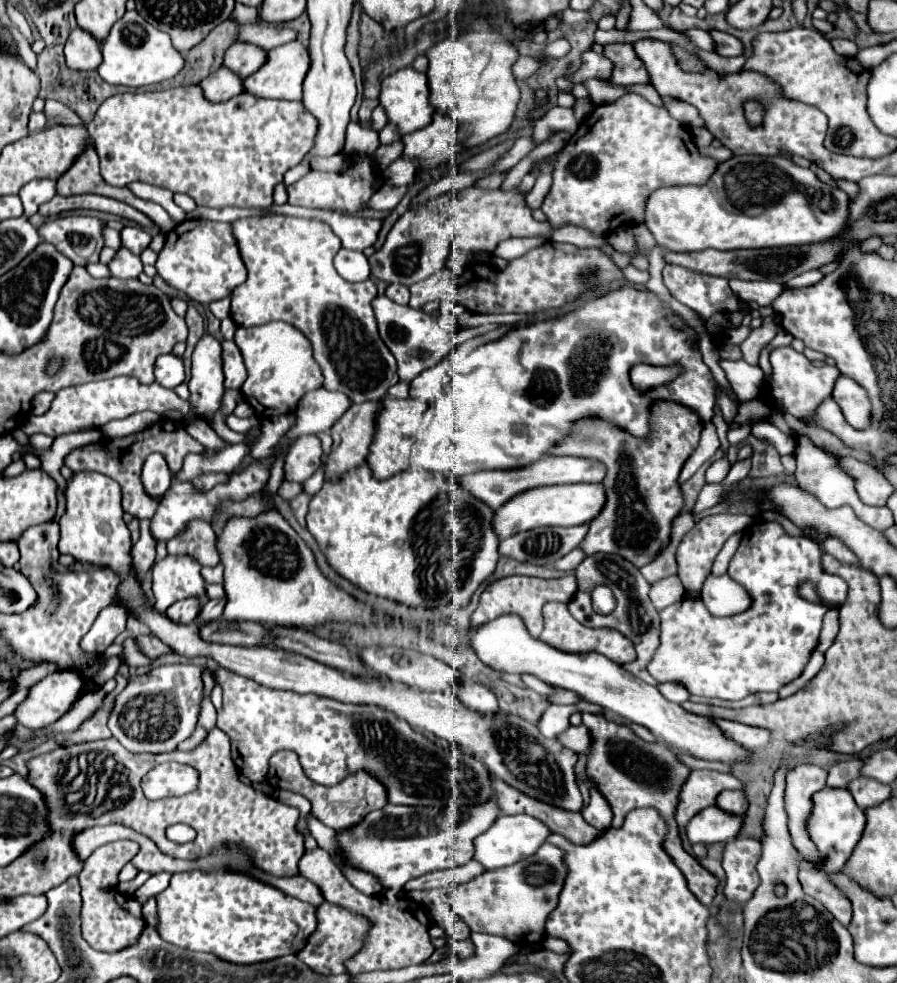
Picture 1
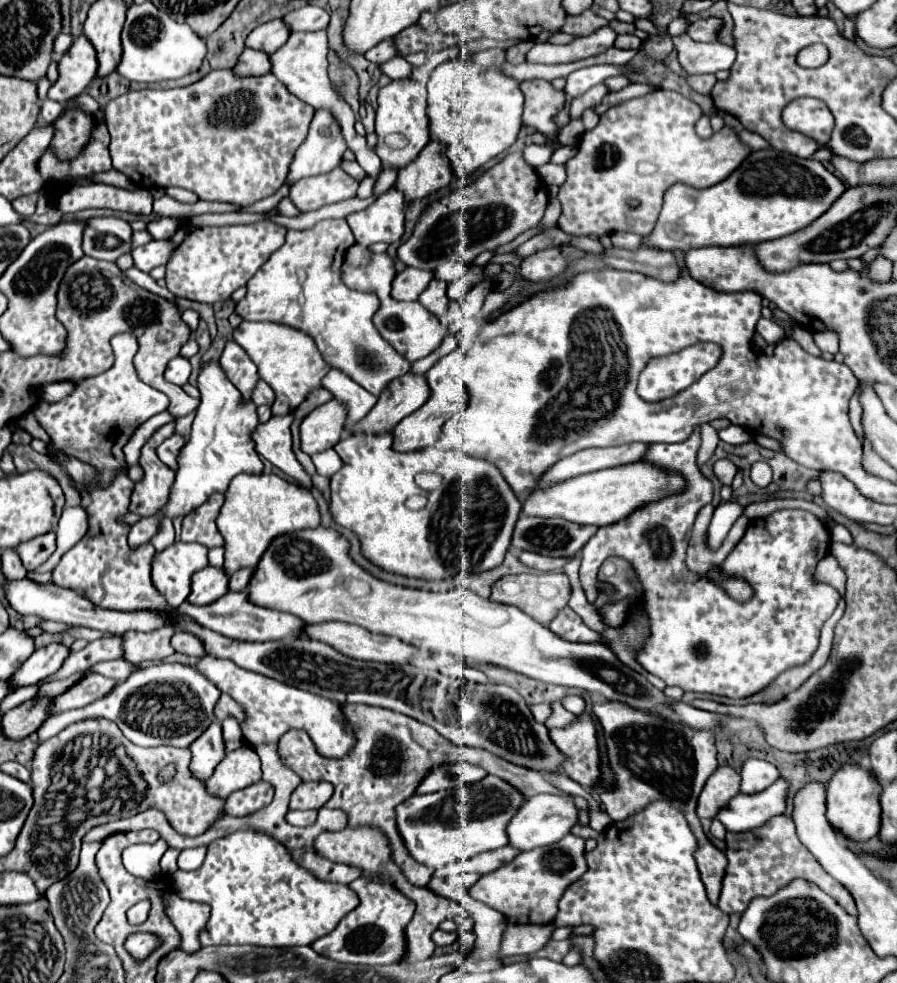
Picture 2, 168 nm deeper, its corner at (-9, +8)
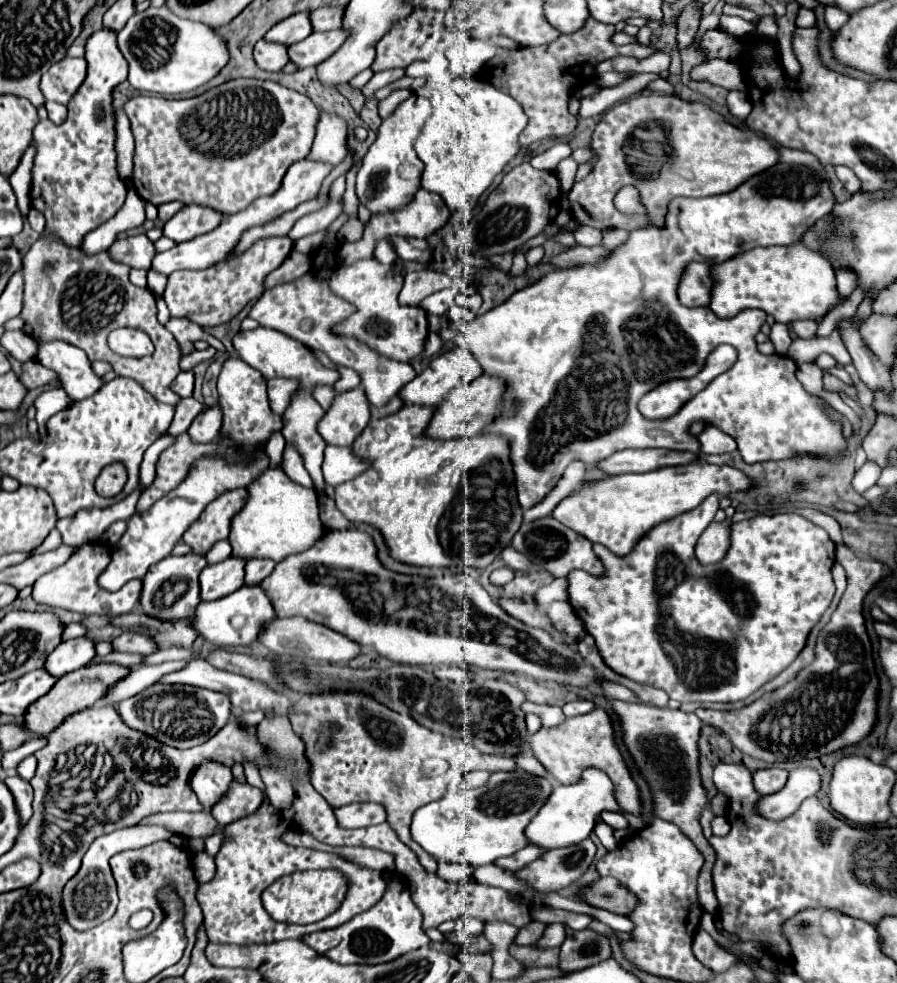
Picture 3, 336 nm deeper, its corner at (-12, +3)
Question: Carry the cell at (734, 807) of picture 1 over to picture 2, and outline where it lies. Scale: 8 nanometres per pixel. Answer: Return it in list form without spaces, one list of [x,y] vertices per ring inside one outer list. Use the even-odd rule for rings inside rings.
[[[749,759],[741,771],[741,793],[747,795],[761,793],[777,779],[779,779],[779,771],[775,765],[761,759]]]

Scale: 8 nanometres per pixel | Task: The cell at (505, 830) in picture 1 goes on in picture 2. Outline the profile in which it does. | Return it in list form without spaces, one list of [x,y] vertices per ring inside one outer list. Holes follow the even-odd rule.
[[[545,793],[535,795],[529,801],[525,801],[525,805],[521,805],[521,809],[513,817],[513,821],[509,821],[509,829],[507,829],[509,845],[513,845],[519,851],[545,847],[545,845],[551,845],[551,843],[559,841],[561,837],[565,837],[575,823],[577,823],[577,807],[573,803],[573,797],[545,795]]]

